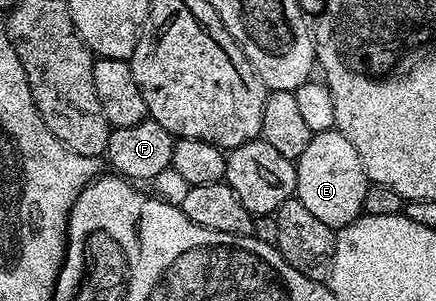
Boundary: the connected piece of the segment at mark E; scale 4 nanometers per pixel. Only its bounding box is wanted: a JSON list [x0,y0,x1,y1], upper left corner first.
[295,130,370,230]

